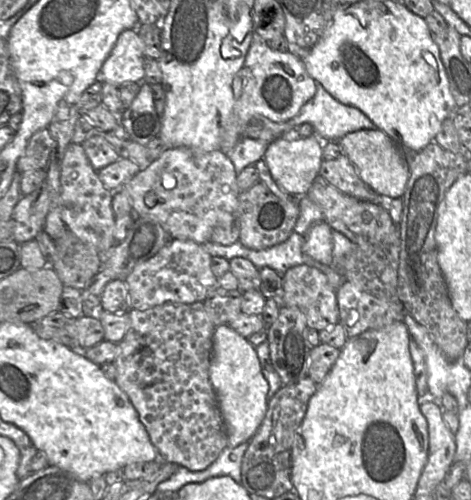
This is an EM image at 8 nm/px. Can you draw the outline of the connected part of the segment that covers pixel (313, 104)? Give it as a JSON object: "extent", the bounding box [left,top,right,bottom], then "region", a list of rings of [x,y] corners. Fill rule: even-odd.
{"extent":[283,84,377,141],"region":[[[317,84],[314,97],[312,97],[293,118],[283,123],[289,123],[293,128],[297,128],[304,123],[309,123],[314,127],[316,136],[322,141],[338,141],[352,132],[377,129],[374,123],[361,110],[339,102],[320,84]]]}

